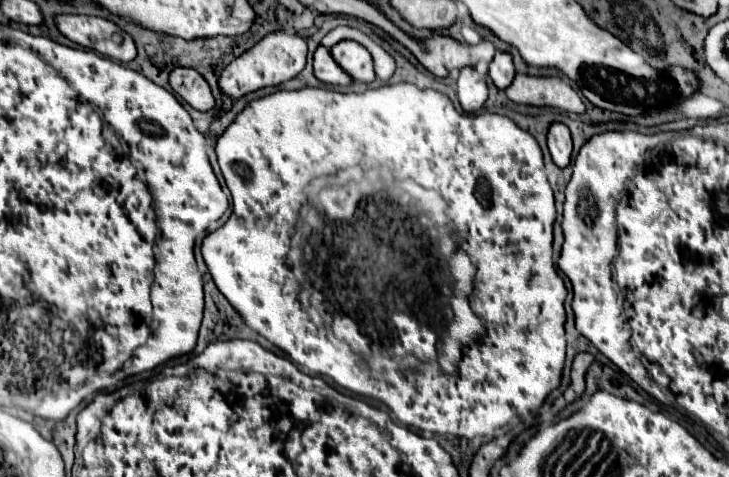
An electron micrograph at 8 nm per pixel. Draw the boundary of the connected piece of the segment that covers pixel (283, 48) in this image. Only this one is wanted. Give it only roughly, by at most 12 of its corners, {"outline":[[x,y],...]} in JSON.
{"outline":[[268,33],[224,69],[220,89],[238,99],[296,77],[306,41]]}

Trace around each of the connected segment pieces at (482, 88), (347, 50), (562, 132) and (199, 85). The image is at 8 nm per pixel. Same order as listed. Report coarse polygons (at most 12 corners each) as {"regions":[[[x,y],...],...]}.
{"regions":[[[462,69],[458,101],[464,113],[488,99],[486,81],[476,69]],[[340,41],[330,49],[334,61],[352,81],[376,79],[370,53]],[[552,123],[548,149],[564,169],[570,163],[572,137],[566,125]],[[176,67],[170,87],[198,111],[216,105],[196,69]]]}

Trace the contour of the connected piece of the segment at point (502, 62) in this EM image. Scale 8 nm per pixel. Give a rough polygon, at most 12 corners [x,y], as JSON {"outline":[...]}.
{"outline":[[498,53],[488,71],[498,89],[514,79],[514,65],[508,53]]}

